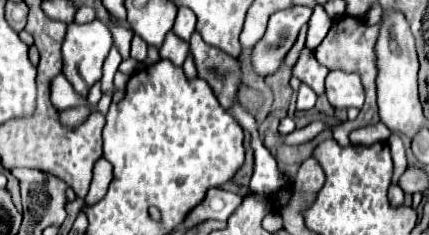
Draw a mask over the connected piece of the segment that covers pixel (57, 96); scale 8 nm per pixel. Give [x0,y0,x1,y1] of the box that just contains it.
[51,74,89,110]

